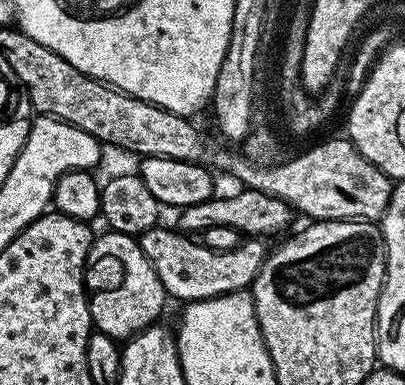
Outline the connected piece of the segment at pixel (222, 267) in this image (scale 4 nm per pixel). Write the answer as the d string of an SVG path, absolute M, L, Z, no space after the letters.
M147 229L138 237L141 251L146 255L150 267L154 267L169 298L177 297L180 303L205 301L218 295L247 290L255 281L266 256L263 240L244 239L237 249L214 251L199 240L173 229Z

